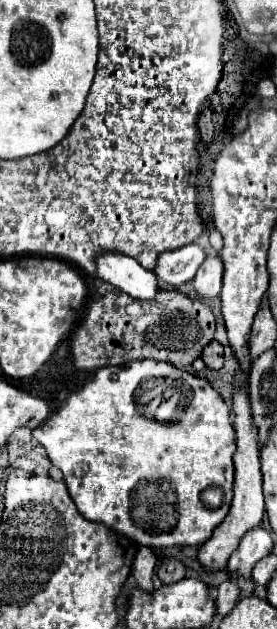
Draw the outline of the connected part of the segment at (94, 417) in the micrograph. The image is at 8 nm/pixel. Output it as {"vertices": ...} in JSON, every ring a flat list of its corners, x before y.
{"vertices":[[144,358,144,360,132,360,124,366,98,368,90,382,86,382,78,392,74,392,58,410,54,411,50,418,46,418,46,422,42,422,42,426,32,430,32,436,46,448,52,464,56,468,60,468,60,472,64,474,68,492,70,492,74,504,78,506,78,512,90,522,100,522,104,526,110,526,110,530,114,530,126,538,132,538,136,544,142,544,148,548,200,546,212,536,214,528,222,522,222,518,226,518,226,514,230,510,232,484,234,484,232,456,236,450,230,410,206,378,188,374,176,366,170,366,168,362,154,362,150,358]]}

